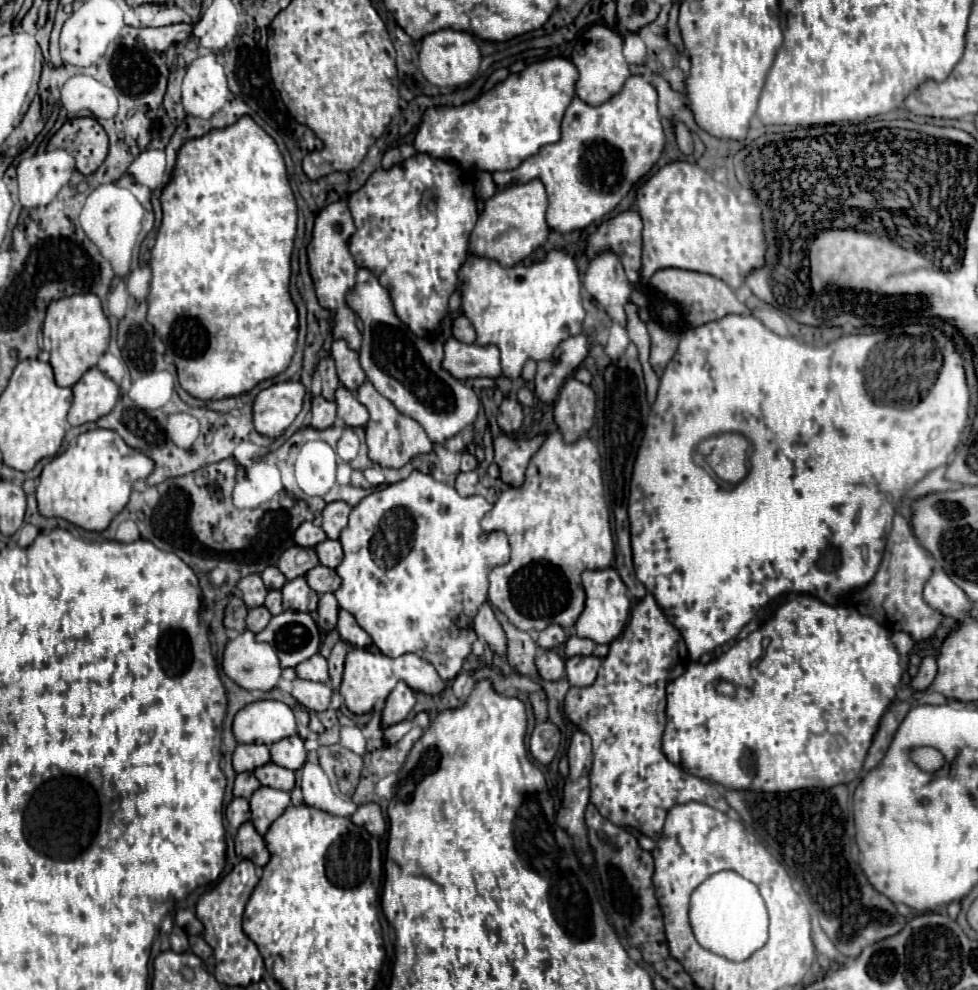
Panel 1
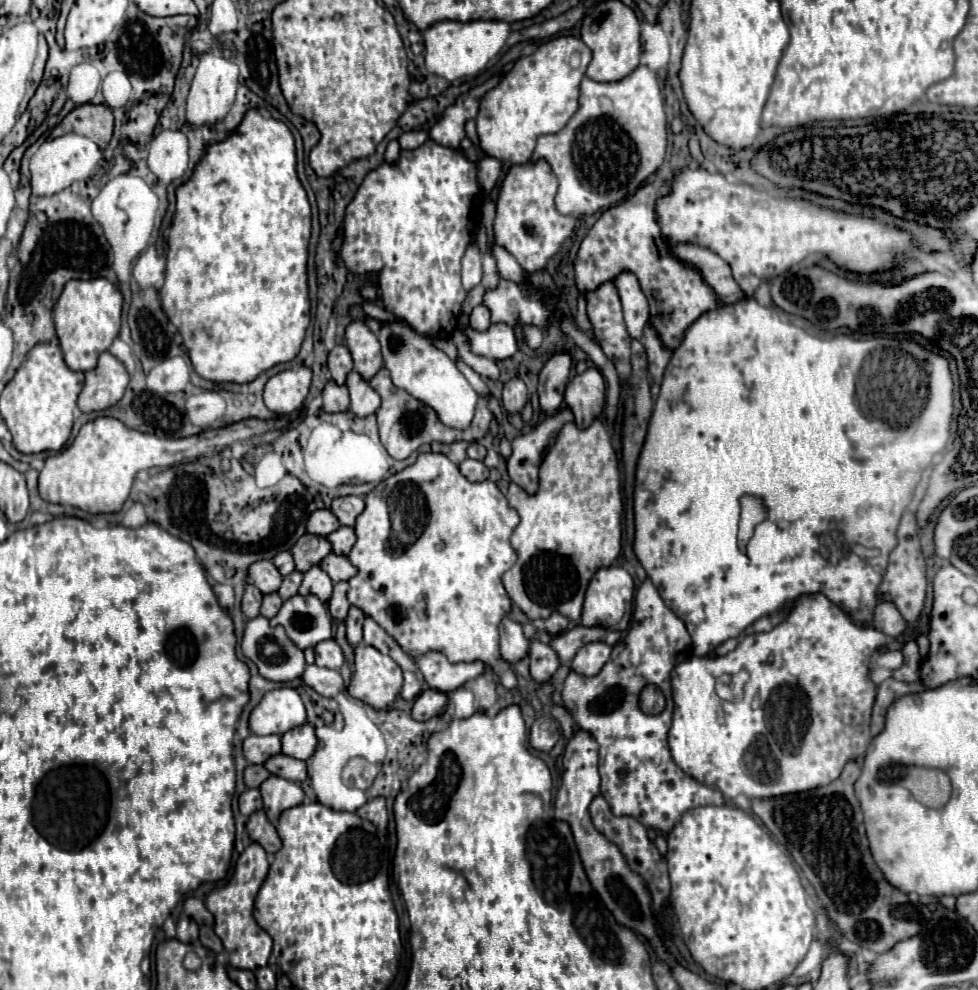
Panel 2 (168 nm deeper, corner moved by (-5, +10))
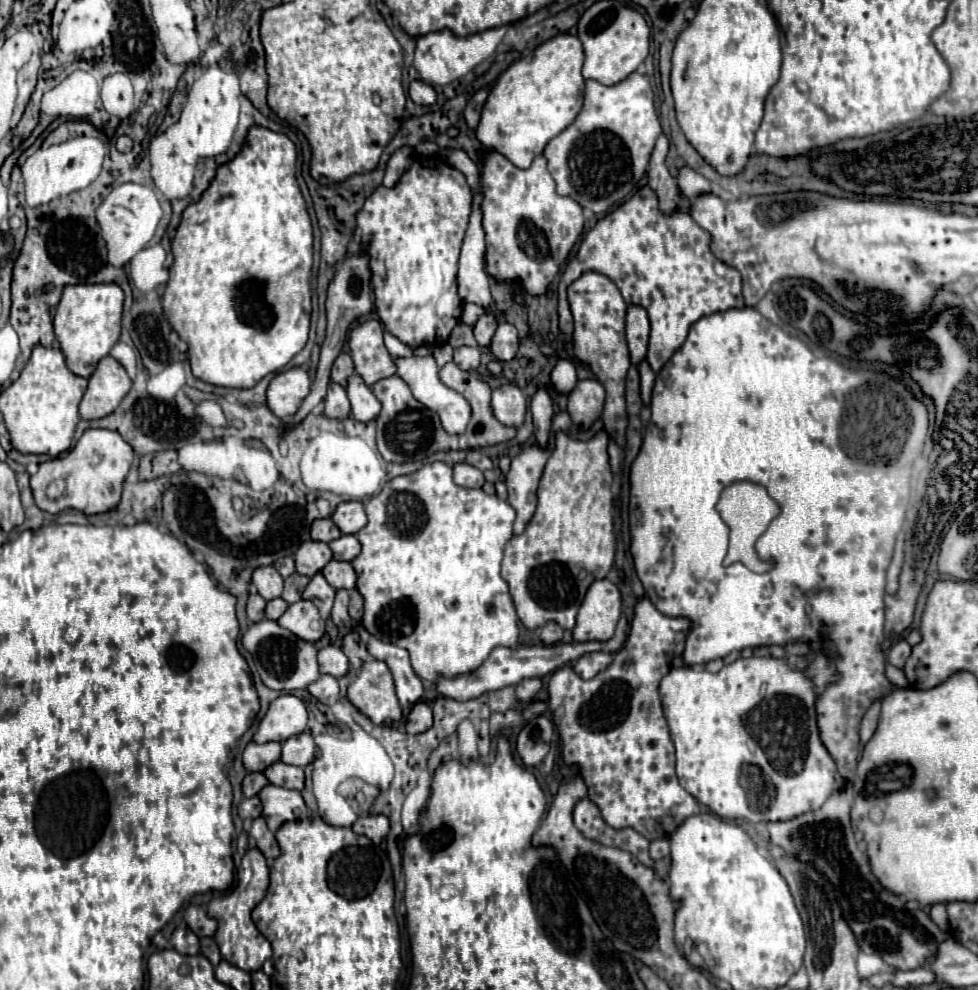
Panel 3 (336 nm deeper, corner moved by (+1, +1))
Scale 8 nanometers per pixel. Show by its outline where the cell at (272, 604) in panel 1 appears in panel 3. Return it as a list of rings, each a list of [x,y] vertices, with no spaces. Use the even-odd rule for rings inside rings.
[[[294,573],[294,575],[286,577],[282,599],[284,599],[286,603],[296,603],[296,601],[300,601],[300,599],[302,599],[302,591],[306,589],[308,583],[310,583],[310,577],[300,575],[300,573]]]

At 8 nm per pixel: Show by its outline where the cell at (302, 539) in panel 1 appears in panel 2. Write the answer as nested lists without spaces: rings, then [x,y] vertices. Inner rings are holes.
[[[330,510],[312,512],[308,518],[308,524],[306,524],[306,530],[316,536],[328,536],[330,532],[334,532],[338,528],[340,528],[340,522],[336,520],[336,516]]]

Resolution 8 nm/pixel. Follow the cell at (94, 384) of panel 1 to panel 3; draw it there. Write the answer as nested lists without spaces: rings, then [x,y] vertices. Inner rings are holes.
[[[106,355],[90,377],[88,389],[80,403],[82,419],[100,419],[110,415],[124,395],[130,391],[132,379],[126,369],[110,355]]]

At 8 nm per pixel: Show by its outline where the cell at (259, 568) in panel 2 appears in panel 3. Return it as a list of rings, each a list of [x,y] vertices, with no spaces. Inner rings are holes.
[[[258,567],[252,575],[252,585],[266,601],[270,601],[282,595],[284,577],[274,567]]]

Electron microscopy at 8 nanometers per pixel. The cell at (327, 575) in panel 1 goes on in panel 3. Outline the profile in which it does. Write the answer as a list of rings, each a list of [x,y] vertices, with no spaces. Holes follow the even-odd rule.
[[[332,559],[324,569],[322,575],[334,589],[354,589],[356,587],[356,571],[348,561]]]

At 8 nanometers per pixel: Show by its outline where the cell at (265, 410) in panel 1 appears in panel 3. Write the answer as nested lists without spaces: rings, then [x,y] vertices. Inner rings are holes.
[[[302,367],[278,373],[268,387],[268,407],[280,419],[290,419],[310,393],[310,377]]]

